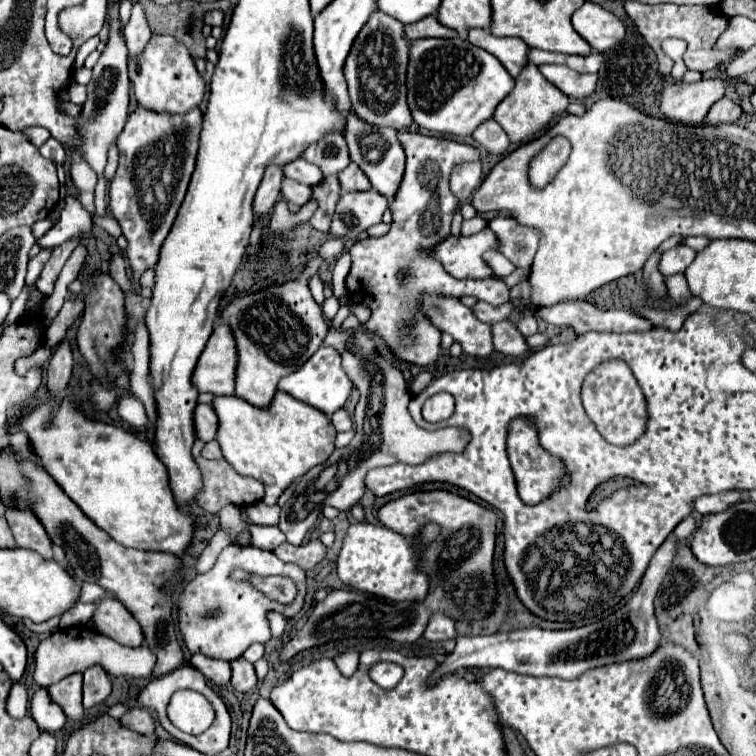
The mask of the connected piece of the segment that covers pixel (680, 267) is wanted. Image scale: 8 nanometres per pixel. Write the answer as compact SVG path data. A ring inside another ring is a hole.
M676 246L676 248L672 248L672 250L668 250L668 252L662 254L658 270L664 276L680 274L680 272L684 272L690 266L690 262L694 260L694 256L696 256L696 252L692 248L688 248L688 246Z

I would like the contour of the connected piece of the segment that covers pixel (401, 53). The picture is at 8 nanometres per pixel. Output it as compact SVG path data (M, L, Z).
M380 10L370 16L366 28L362 28L358 40L354 40L354 48L344 62L344 76L348 82L352 112L362 122L396 130L406 130L412 124L406 104L406 46L408 42L402 38L402 24Z

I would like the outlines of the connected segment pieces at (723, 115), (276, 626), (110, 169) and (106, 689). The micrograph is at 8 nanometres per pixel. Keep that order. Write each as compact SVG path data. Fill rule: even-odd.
M722 98L710 108L708 116L704 118L704 124L716 126L716 124L724 124L724 122L736 122L740 118L740 114L742 114L742 108L738 104L734 104L730 98Z
M268 612L268 622L270 622L274 638L278 638L286 628L286 616L280 612Z
M112 146L110 152L108 152L108 164L106 164L106 170L104 170L104 178L106 178L108 182L114 178L116 166L118 166L118 148Z
M94 666L84 672L84 708L102 704L110 696L110 678L108 674Z

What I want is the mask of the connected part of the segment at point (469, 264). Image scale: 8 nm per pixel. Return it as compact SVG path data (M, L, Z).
M484 228L472 236L460 236L458 240L448 236L434 248L434 258L442 262L446 272L458 280L462 278L490 278L494 272L484 260L484 252L498 250L500 242L490 228Z

